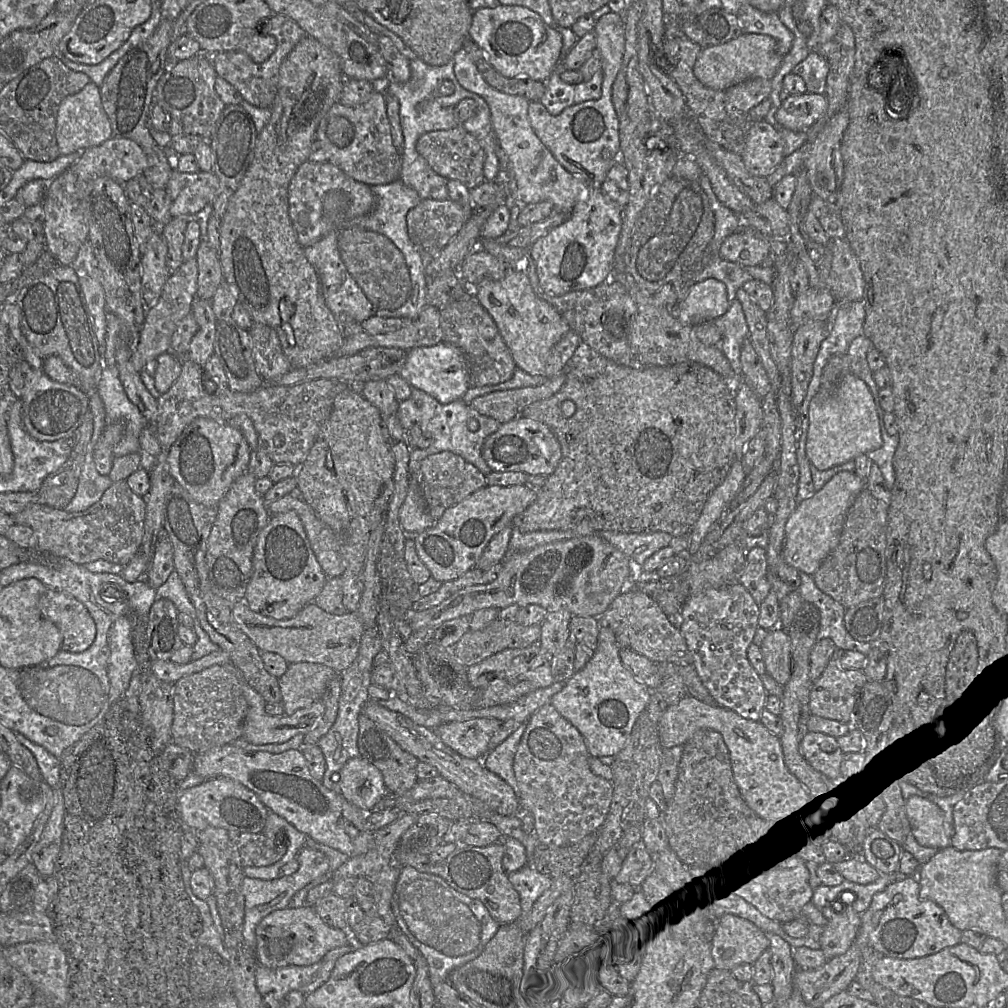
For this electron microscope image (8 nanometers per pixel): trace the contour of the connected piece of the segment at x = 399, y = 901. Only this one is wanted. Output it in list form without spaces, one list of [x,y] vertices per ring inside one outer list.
[[[411,866],[400,868],[391,907],[399,928],[426,959],[429,966],[429,979],[433,987],[447,982],[451,971],[477,958],[500,927],[480,900],[454,890],[437,875],[419,872]]]

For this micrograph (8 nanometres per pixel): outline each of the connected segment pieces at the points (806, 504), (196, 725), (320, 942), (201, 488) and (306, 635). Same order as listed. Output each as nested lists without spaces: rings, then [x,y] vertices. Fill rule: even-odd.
[[[854,472],[834,475],[818,492],[798,503],[785,526],[783,558],[800,572],[814,575],[839,543],[846,514],[866,482]]]
[[[232,663],[185,676],[174,684],[172,742],[194,754],[233,743],[243,737],[247,701]]]
[[[288,907],[271,912],[257,925],[255,956],[257,963],[268,968],[310,966],[320,961],[330,950],[346,946],[350,939],[348,930],[329,927],[313,907]]]
[[[205,417],[193,420],[170,448],[167,463],[174,480],[197,502],[217,507],[231,485],[247,472],[251,449],[236,428]]]
[[[245,602],[232,605],[232,614],[239,628],[261,652],[273,652],[289,664],[311,662],[326,665],[338,673],[347,669],[358,655],[365,626],[356,612],[336,615],[326,612],[315,602],[307,604],[290,619],[274,619],[250,609]]]

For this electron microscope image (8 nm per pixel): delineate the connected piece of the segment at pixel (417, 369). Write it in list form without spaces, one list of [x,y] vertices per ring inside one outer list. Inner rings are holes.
[[[444,342],[408,350],[398,374],[412,387],[425,391],[442,404],[462,399],[469,388],[468,365],[463,352]]]

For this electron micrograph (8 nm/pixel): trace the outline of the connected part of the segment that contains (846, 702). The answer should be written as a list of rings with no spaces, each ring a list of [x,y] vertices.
[[[832,658],[824,672],[813,682],[811,715],[852,726],[854,709],[866,681],[863,670],[844,670],[836,658]]]

